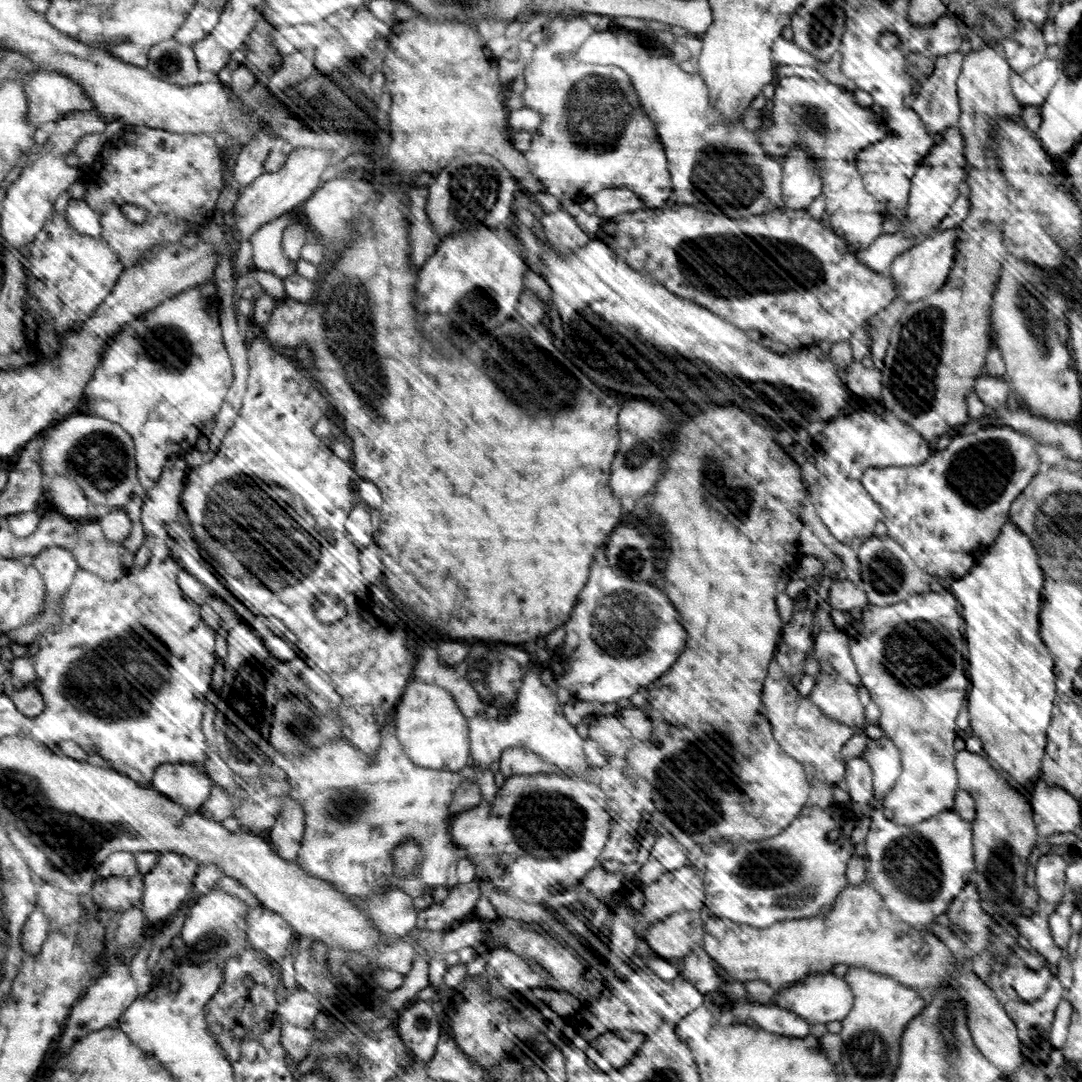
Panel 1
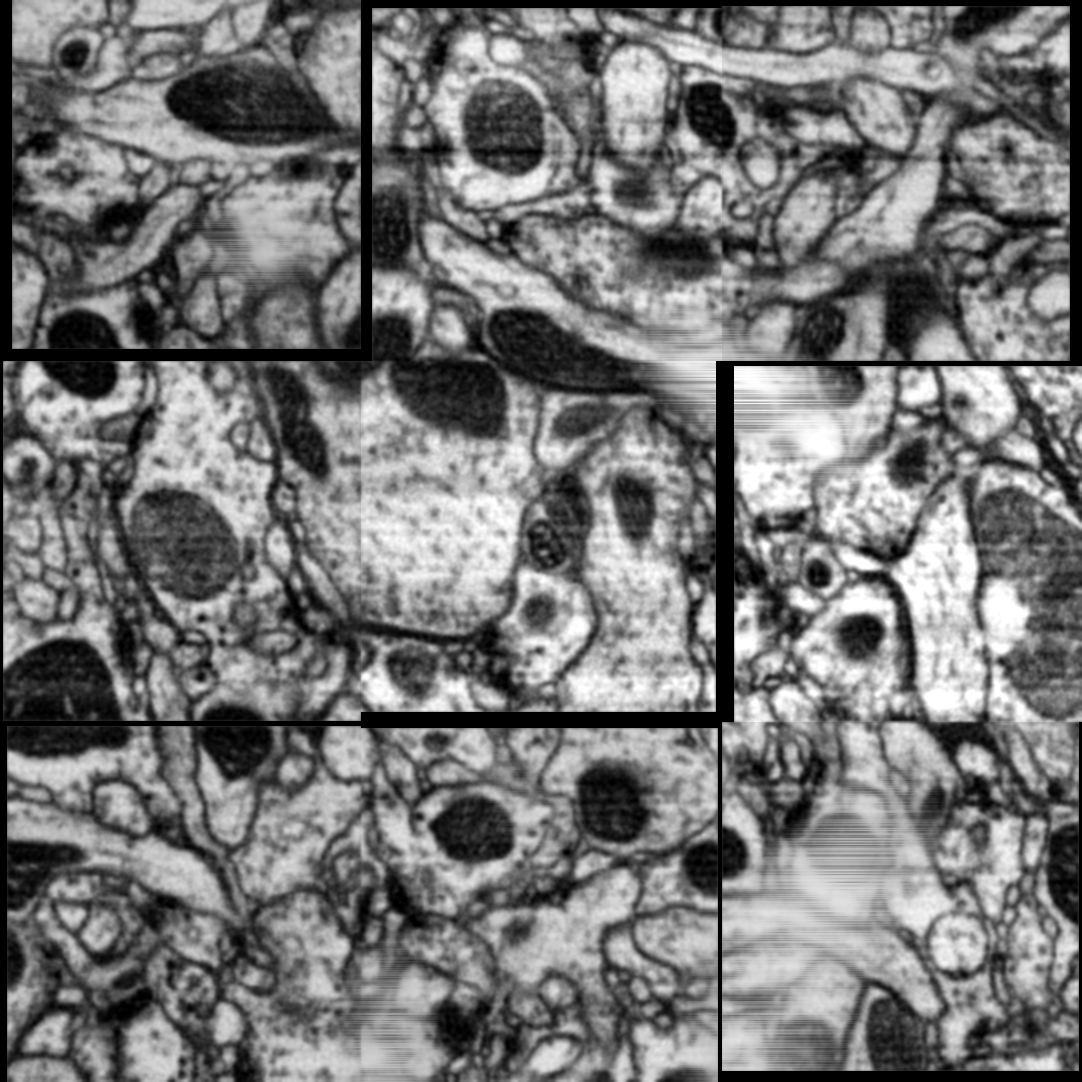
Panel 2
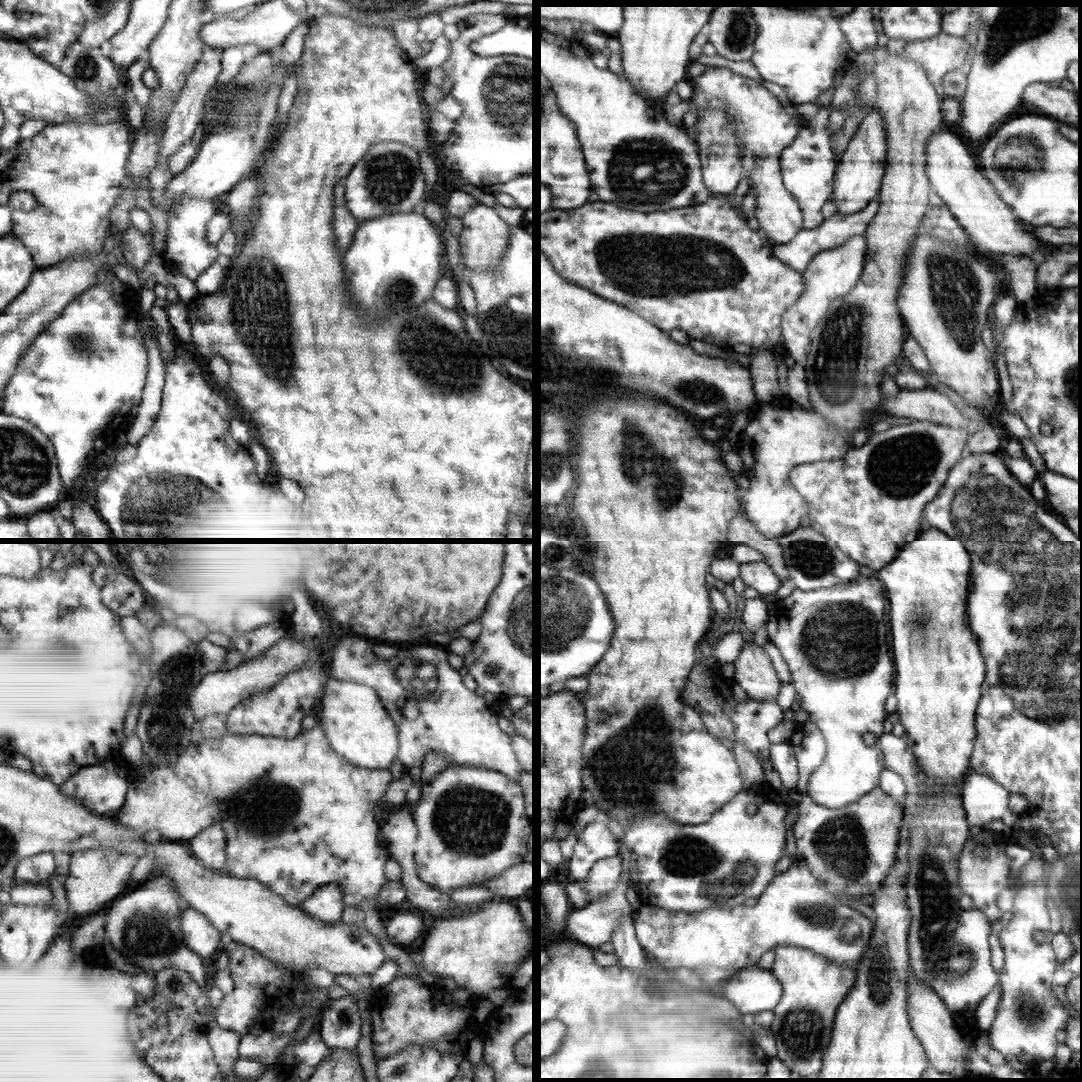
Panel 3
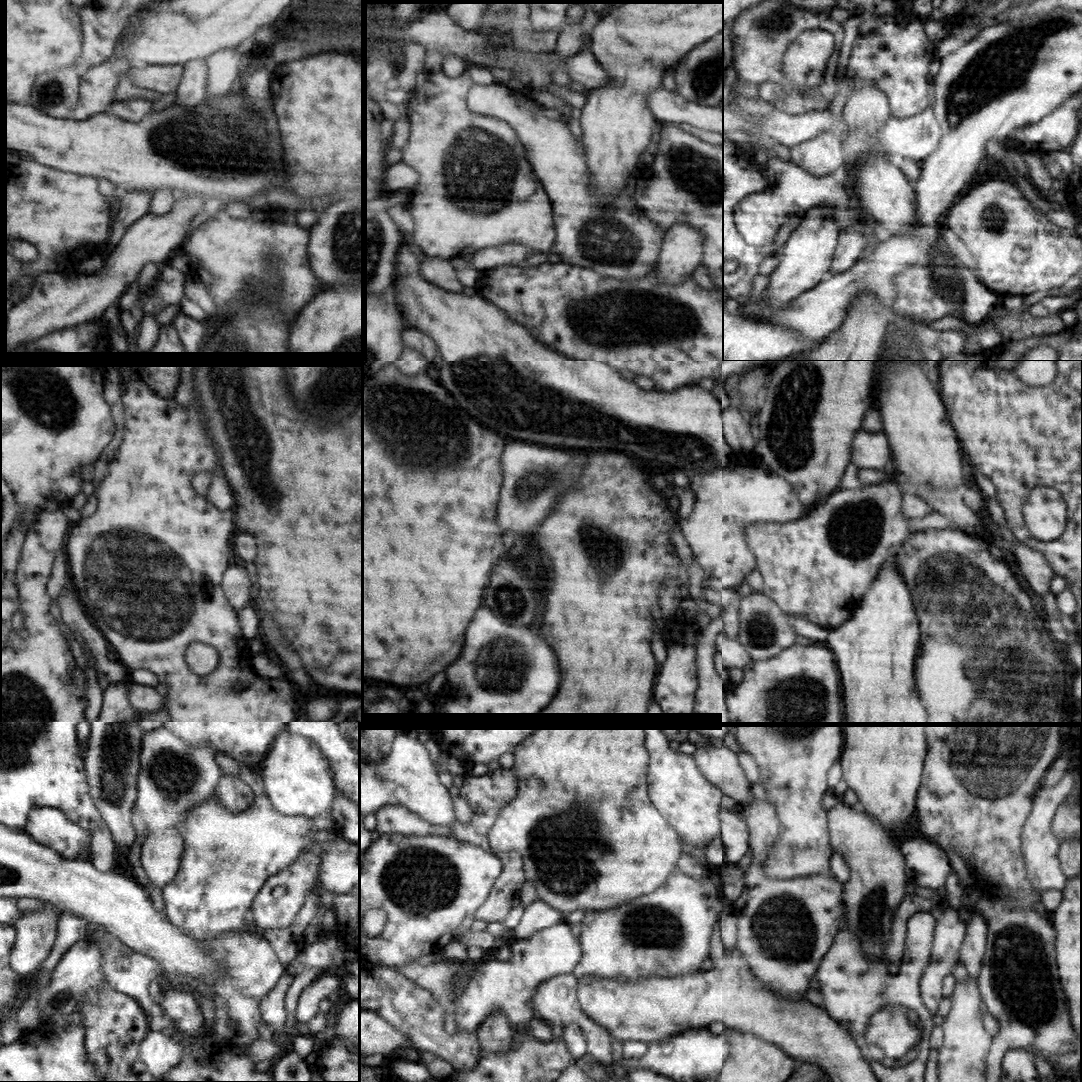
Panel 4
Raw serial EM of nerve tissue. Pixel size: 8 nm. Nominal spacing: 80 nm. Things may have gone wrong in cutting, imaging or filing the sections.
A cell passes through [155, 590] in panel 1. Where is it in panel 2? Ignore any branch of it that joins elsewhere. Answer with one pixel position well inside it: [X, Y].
[54, 703]

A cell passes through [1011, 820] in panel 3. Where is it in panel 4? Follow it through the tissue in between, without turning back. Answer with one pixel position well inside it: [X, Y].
[927, 865]

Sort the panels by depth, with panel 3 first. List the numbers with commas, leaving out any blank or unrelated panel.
3, 1, 4, 2

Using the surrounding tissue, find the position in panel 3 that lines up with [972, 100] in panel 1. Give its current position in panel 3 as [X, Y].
[889, 96]

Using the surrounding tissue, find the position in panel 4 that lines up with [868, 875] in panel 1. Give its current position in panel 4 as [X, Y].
[738, 932]

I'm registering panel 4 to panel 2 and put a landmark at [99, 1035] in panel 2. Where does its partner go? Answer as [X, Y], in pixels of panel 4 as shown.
[22, 1059]

